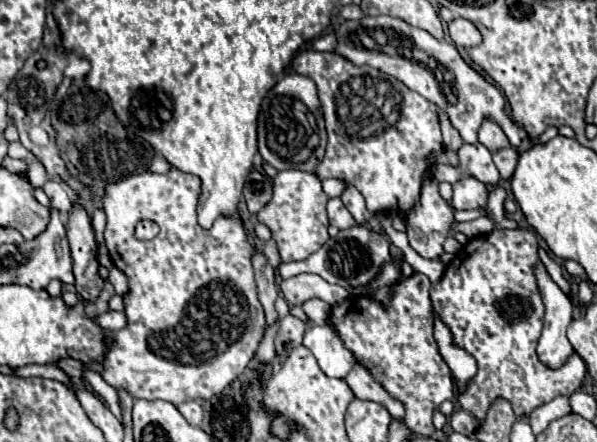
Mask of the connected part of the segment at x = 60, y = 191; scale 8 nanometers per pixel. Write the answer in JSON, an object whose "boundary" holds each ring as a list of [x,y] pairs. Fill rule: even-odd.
{"boundary":[[[47,181],[45,187],[43,187],[43,191],[47,193],[47,197],[49,197],[49,201],[51,201],[51,207],[59,209],[61,217],[65,217],[65,215],[71,211],[71,205],[73,205],[73,203],[71,203],[69,193],[65,191],[65,187],[63,187],[61,183],[57,183],[57,181]]]}

